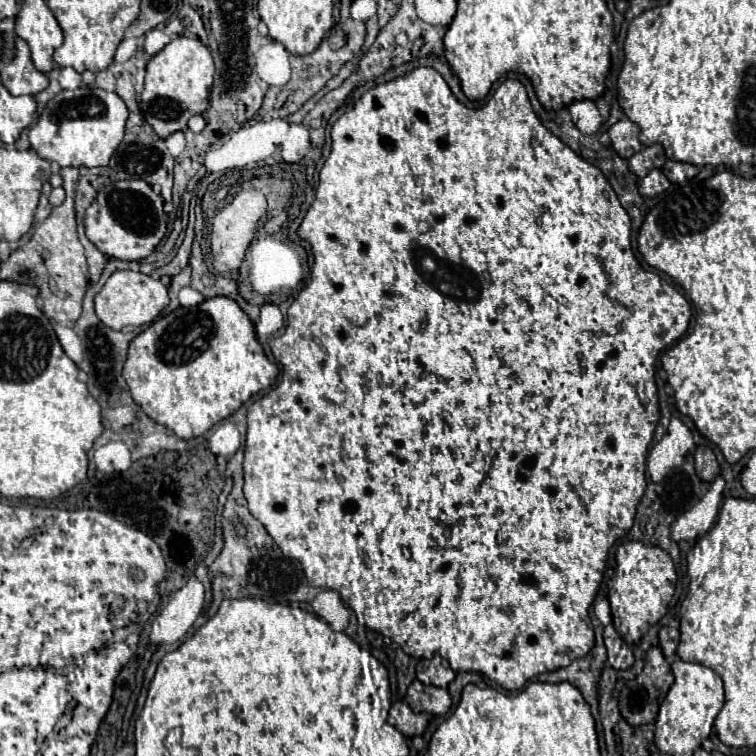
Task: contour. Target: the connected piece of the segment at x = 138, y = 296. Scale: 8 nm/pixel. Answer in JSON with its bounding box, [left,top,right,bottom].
[95,270,169,330]

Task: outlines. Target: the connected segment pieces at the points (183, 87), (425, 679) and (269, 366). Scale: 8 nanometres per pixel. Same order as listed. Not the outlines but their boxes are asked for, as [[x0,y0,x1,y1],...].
[[141,36,213,138],[417,654,455,688],[123,296,279,438]]

